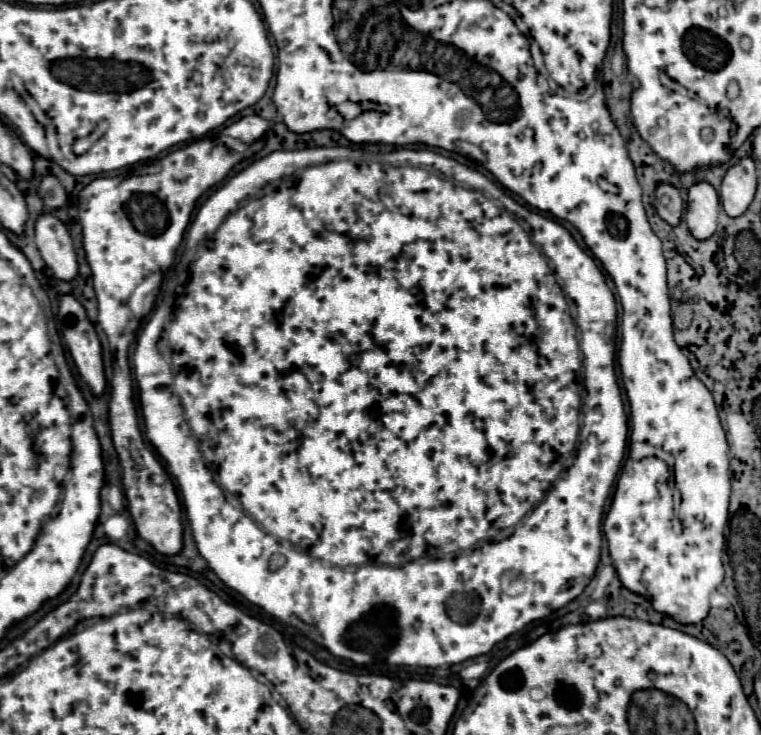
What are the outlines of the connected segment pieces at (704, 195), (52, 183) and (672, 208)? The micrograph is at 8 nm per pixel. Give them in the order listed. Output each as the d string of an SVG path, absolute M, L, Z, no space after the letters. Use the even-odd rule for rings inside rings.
M699 181L693 187L689 187L685 219L687 219L689 231L697 239L709 239L715 233L717 215L719 215L717 191L707 181Z
M45 175L39 185L39 195L47 207L63 207L67 203L67 193L55 175Z
M659 183L655 189L655 211L669 225L677 225L683 211L683 199L679 195L679 189L669 183Z

